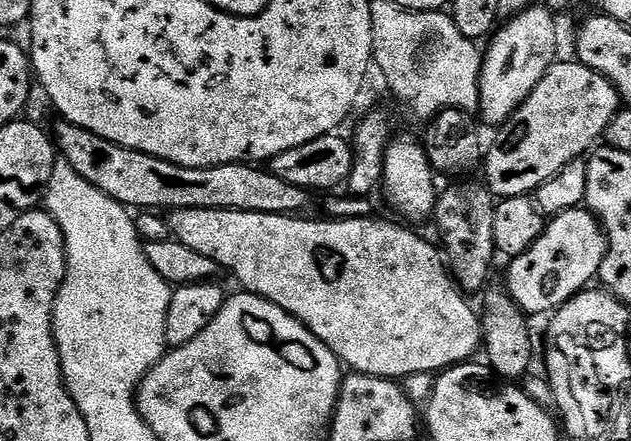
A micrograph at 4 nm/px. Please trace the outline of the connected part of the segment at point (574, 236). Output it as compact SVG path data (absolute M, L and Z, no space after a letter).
M584 206L554 215L548 220L539 241L535 241L527 253L512 256L507 294L526 316L548 316L600 276L608 248L609 238L605 236L600 219Z

